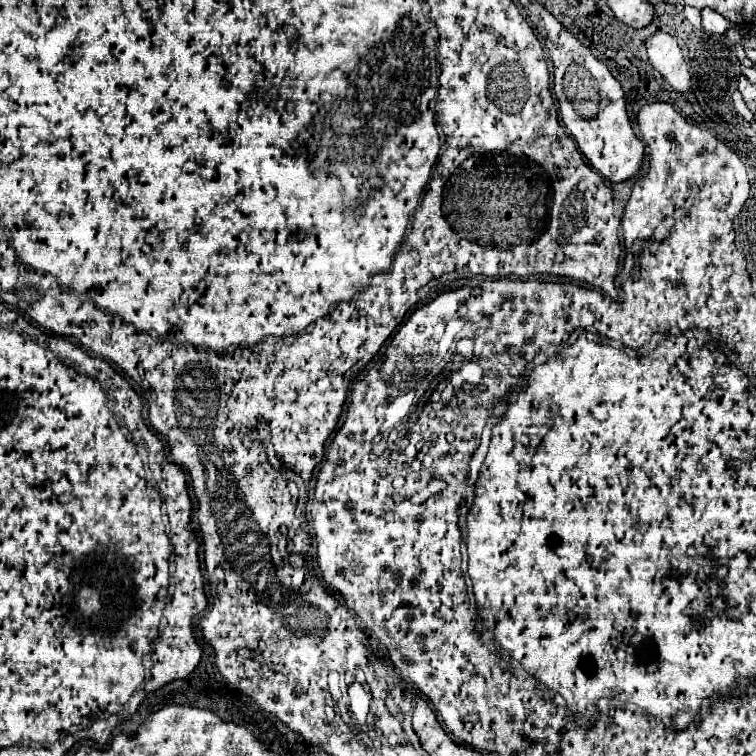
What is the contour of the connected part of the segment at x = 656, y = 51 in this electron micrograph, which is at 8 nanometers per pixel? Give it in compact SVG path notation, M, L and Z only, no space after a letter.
M657 32L647 42L647 56L651 64L661 72L661 76L677 90L689 92L691 90L691 76L687 64L683 60L681 48L671 34Z

